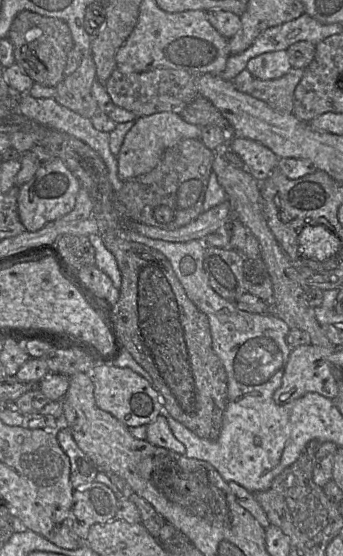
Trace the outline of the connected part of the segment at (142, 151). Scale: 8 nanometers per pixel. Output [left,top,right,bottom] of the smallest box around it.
[117,112,201,181]

